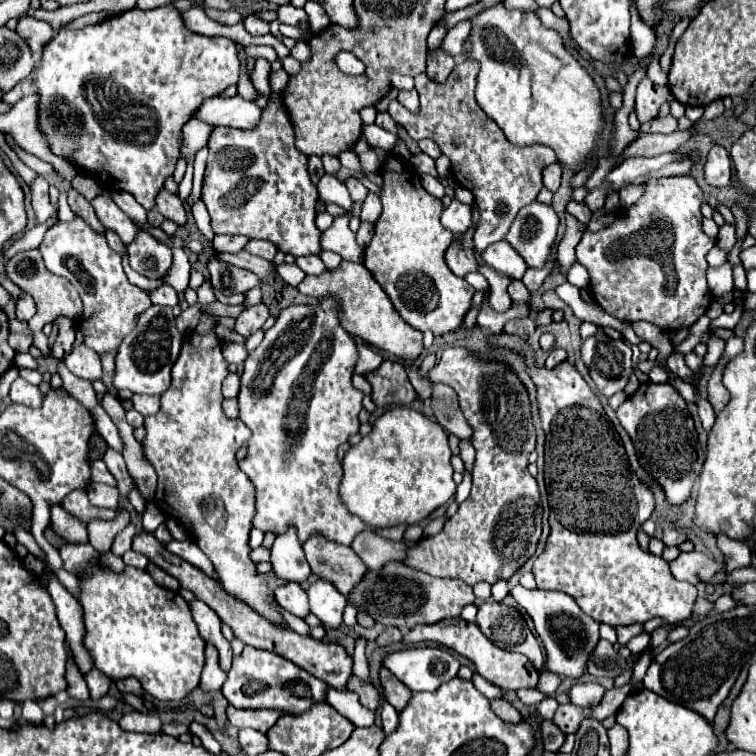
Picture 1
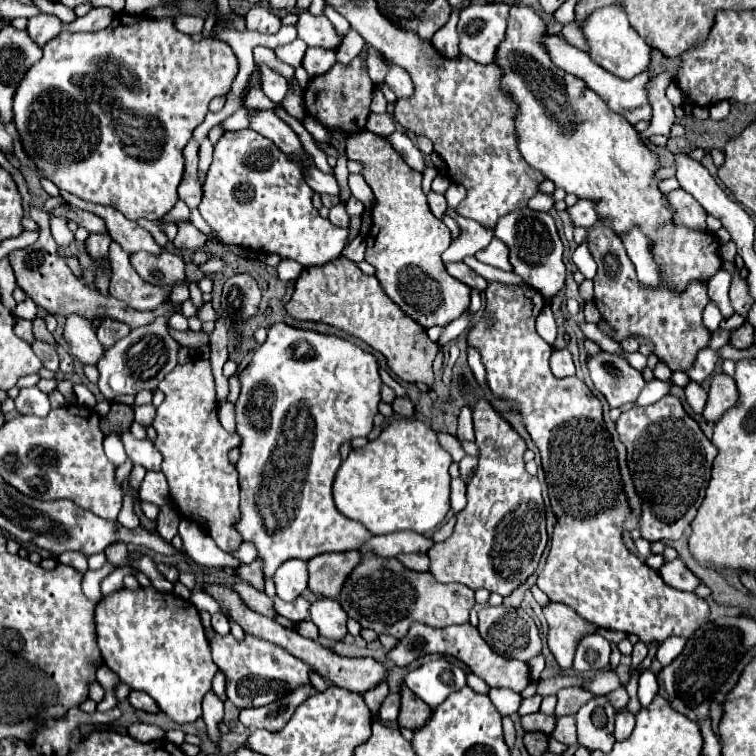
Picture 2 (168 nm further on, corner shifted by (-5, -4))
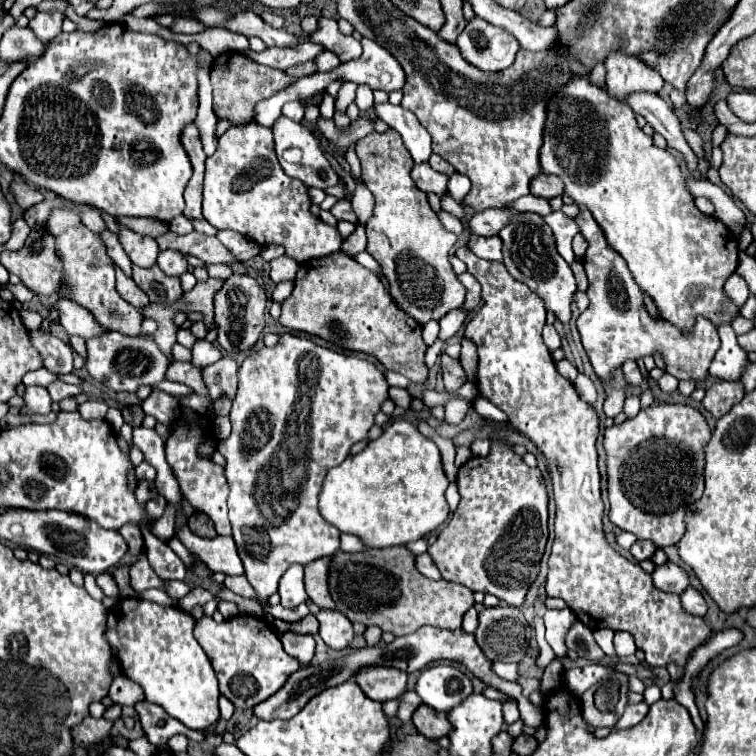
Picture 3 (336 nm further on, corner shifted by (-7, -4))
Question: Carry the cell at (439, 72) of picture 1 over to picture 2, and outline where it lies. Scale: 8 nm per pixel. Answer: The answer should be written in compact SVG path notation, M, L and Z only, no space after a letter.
M453 10L449 22L441 30L437 30L435 36L431 38L435 50L439 54L443 54L445 58L457 58L459 56L459 48L457 48L459 38L457 38L457 30L455 30L457 20L459 20L459 10Z

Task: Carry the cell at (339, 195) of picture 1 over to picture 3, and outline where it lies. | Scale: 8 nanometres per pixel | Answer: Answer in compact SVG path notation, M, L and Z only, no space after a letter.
M281 116L273 126L273 136L275 136L275 148L279 150L279 164L287 176L299 178L305 186L313 186L313 188L321 188L321 190L335 186L339 182L339 176L333 170L333 166L329 164L329 160L325 158L317 138L303 124Z

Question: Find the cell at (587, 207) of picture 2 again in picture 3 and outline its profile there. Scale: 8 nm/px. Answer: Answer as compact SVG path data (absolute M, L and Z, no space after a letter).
M551 212L547 216L543 216L543 220L549 224L549 228L555 234L555 244L559 254L571 264L575 262L575 254L571 250L571 240L573 236L579 232L579 226L575 224L573 218L567 218L563 212Z

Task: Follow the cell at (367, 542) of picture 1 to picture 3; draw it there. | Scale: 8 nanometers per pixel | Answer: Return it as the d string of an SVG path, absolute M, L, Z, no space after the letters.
M427 552L421 554L421 556L417 556L417 570L419 570L423 576L431 578L431 580L441 580L441 572L439 572L439 568L435 566L433 558L431 558Z

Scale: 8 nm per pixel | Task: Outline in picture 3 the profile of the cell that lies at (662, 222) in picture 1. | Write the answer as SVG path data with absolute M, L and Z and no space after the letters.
M581 210L575 222L589 242L589 248L583 256L583 266L589 280L587 296L591 300L589 308L579 314L577 328L583 348L599 380L609 382L609 378L613 378L613 370L621 368L625 360L639 360L659 352L665 358L667 372L677 380L703 382L709 376L709 364L719 350L719 334L715 326L707 318L697 318L693 330L683 334L679 328L665 320L653 320L643 306L641 288L637 282L633 282L633 276L629 274L623 258L605 242L601 226L597 226L589 210Z

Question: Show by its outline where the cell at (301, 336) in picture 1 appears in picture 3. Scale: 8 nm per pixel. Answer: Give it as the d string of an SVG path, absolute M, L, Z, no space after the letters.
M281 334L277 346L247 356L237 378L239 388L231 406L233 432L227 440L219 442L217 450L225 458L233 540L257 602L265 602L273 592L277 592L277 582L291 564L305 566L339 550L341 532L319 514L317 494L327 470L347 458L349 448L355 442L367 438L381 402L387 400L389 386L383 372L371 362L357 356L337 354L293 334Z

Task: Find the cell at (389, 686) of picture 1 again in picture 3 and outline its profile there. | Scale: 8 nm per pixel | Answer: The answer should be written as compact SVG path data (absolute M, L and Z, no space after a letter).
M425 704L417 708L417 712L413 714L413 722L415 722L419 734L423 734L429 740L439 740L439 738L447 736L449 730L453 730L449 726L447 714L441 714L441 712L437 712Z

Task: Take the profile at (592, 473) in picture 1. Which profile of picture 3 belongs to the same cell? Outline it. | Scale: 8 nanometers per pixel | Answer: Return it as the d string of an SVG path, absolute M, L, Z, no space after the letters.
M467 246L459 248L455 256L467 264L467 272L473 274L483 286L483 306L475 312L475 316L467 322L467 328L465 328L465 336L471 338L479 348L477 392L479 396L493 402L499 410L503 410L509 416L509 422L513 428L517 428L527 438L531 438L531 442L543 452L547 460L547 468L553 478L557 516L555 516L553 552L549 556L549 574L547 574L547 586L545 586L547 596L563 598L569 604L569 608L575 612L577 620L581 620L591 630L611 628L611 630L631 632L637 648L645 652L645 662L649 666L655 668L655 666L667 666L673 662L683 668L691 652L697 646L707 642L711 628L705 624L703 618L687 614L677 594L659 592L651 584L651 576L643 572L639 564L629 562L607 544L605 534L601 530L603 502L599 492L601 484L599 484L597 450L595 450L595 440L599 436L599 416L587 402L579 398L573 384L557 372L551 352L543 344L541 330L545 326L547 312L541 298L537 298L537 294L533 294L529 286L517 282L505 270L503 262L489 262L489 260L477 258Z

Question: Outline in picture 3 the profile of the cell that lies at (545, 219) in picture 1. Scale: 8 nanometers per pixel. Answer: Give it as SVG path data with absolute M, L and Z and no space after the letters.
M513 214L513 220L499 232L503 240L503 264L507 272L527 284L543 302L549 312L557 316L559 322L569 322L571 318L571 302L577 292L577 284L569 264L559 256L555 248L555 238L549 226L537 214Z

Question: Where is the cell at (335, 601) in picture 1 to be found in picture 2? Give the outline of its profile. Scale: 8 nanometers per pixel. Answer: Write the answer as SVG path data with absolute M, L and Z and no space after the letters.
M317 598L311 608L311 622L319 628L319 634L325 638L341 640L347 634L347 614L343 614L343 608L335 598Z

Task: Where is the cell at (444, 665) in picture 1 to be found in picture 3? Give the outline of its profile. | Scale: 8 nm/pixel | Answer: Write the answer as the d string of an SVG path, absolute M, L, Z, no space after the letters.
M443 664L423 670L417 680L415 692L427 706L439 712L449 712L473 692L473 684L459 668Z

